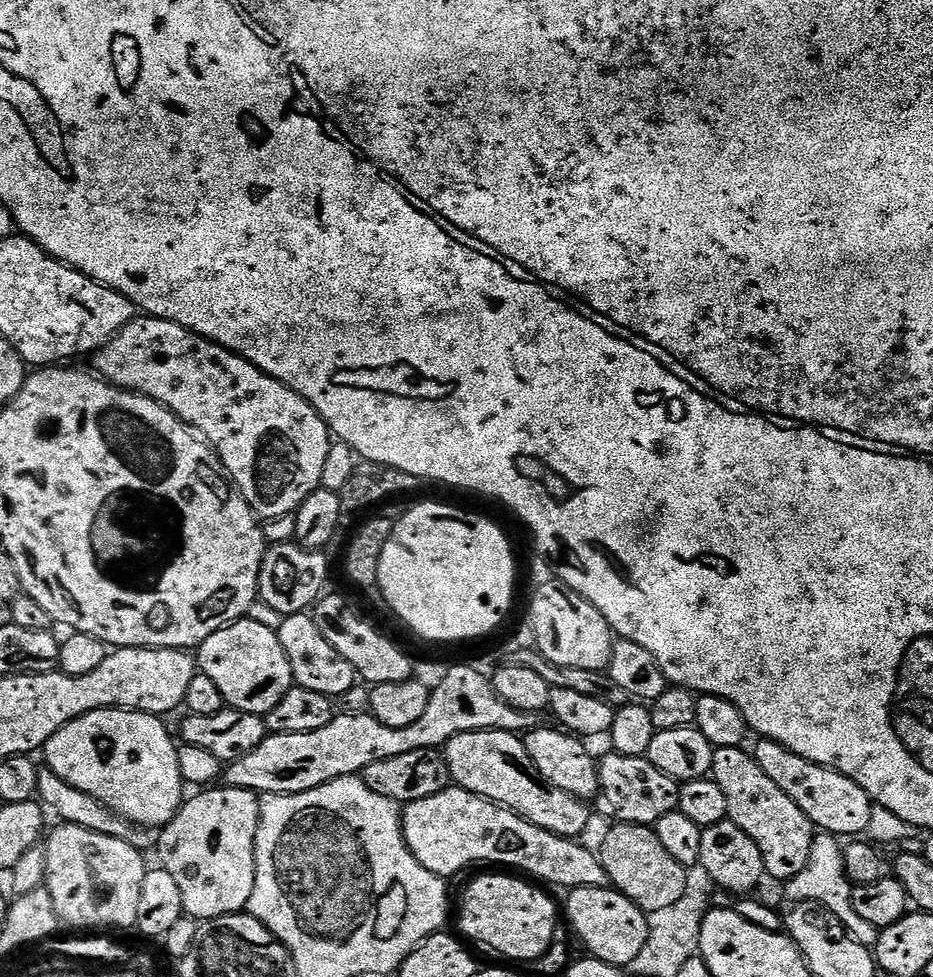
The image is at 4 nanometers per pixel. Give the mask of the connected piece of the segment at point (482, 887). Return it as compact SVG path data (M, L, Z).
M512 874L504 875L508 876L480 876L465 890L460 904L460 928L469 941L477 940L508 960L536 960L547 954L556 936L556 904L546 893L539 892L535 883L527 879L515 880Z

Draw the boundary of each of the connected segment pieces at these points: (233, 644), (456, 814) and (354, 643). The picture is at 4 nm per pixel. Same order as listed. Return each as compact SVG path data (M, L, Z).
M247 618L227 624L200 643L198 668L203 676L215 682L218 690L222 690L222 698L227 707L255 716L267 717L268 712L274 710L274 706L278 706L278 702L282 702L284 695L294 687L290 662L286 658L286 650L282 650L278 633Z
M449 786L438 794L430 794L430 798L418 798L418 802L403 805L402 819L404 821L404 841L408 849L435 876L451 878L459 874L463 868L471 864L505 864L505 869L521 868L529 877L537 881L545 880L548 884L557 884L563 890L574 888L607 888L609 887L606 870L602 870L602 862L595 851L583 848L580 842L572 838L555 836L552 832L534 826L529 820L523 820L517 812L511 812L487 800L485 796L474 794L465 788Z
M328 596L316 601L314 619L318 630L322 630L322 638L354 666L357 677L365 685L381 684L382 682L406 682L413 679L413 657L408 657L394 641L383 636L372 624L364 621L360 612L352 609L352 604L344 596Z

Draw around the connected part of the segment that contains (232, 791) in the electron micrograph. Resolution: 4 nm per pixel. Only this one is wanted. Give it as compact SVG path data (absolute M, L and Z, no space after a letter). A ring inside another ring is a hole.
M212 786L197 792L200 793L193 800L192 797L185 799L169 824L159 829L154 852L160 855L159 867L164 868L166 874L171 874L174 882L178 882L178 890L182 890L184 915L203 922L232 916L248 907L250 894L254 894L256 835L260 825L261 797L245 788L227 786Z

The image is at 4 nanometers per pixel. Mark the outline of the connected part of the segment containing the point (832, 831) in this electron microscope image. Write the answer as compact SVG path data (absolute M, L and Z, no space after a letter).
M760 738L755 742L754 755L758 766L762 766L778 790L782 790L782 794L786 794L786 798L790 798L790 802L794 802L794 806L798 806L798 810L802 810L821 833L837 838L860 838L868 832L874 805L858 782L846 778L846 774L836 768L810 762L773 740Z

